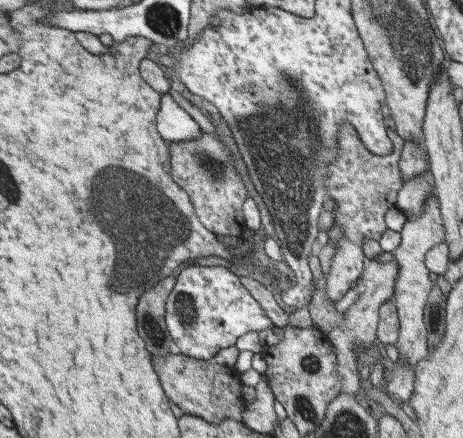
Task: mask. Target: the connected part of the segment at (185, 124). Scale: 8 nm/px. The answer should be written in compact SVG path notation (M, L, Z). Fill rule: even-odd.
M168 93L162 95L158 110L159 130L157 132L167 144L191 141L203 134L197 129L196 123L173 101Z

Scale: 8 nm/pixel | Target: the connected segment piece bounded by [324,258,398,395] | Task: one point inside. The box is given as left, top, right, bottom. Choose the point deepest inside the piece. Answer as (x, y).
(357, 329)

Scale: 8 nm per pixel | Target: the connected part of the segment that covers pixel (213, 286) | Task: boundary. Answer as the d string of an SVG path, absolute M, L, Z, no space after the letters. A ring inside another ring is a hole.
M190 265L182 270L180 275L176 276L174 285L167 295L165 310L164 321L177 351L197 360L209 360L211 356L215 356L217 350L234 346L237 338L246 332L257 333L274 326L259 303L249 294L240 280L237 280L237 276L222 266Z

